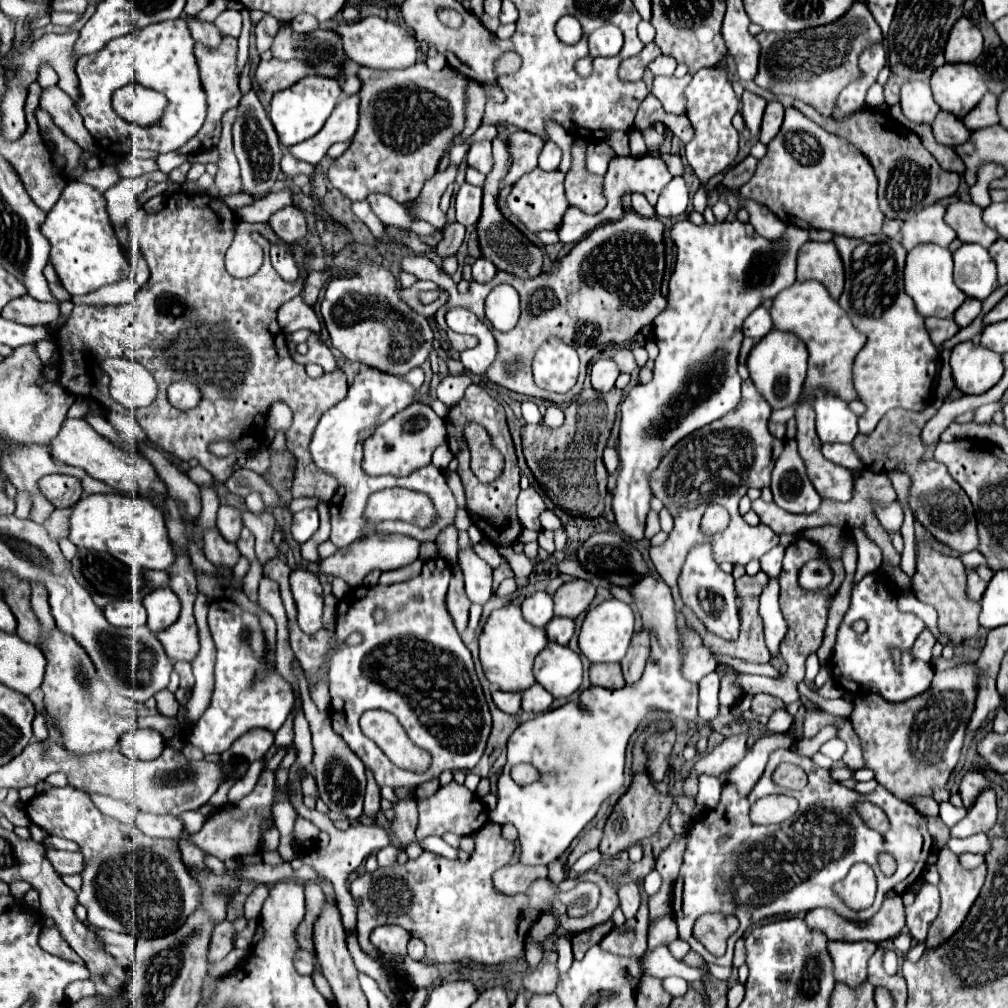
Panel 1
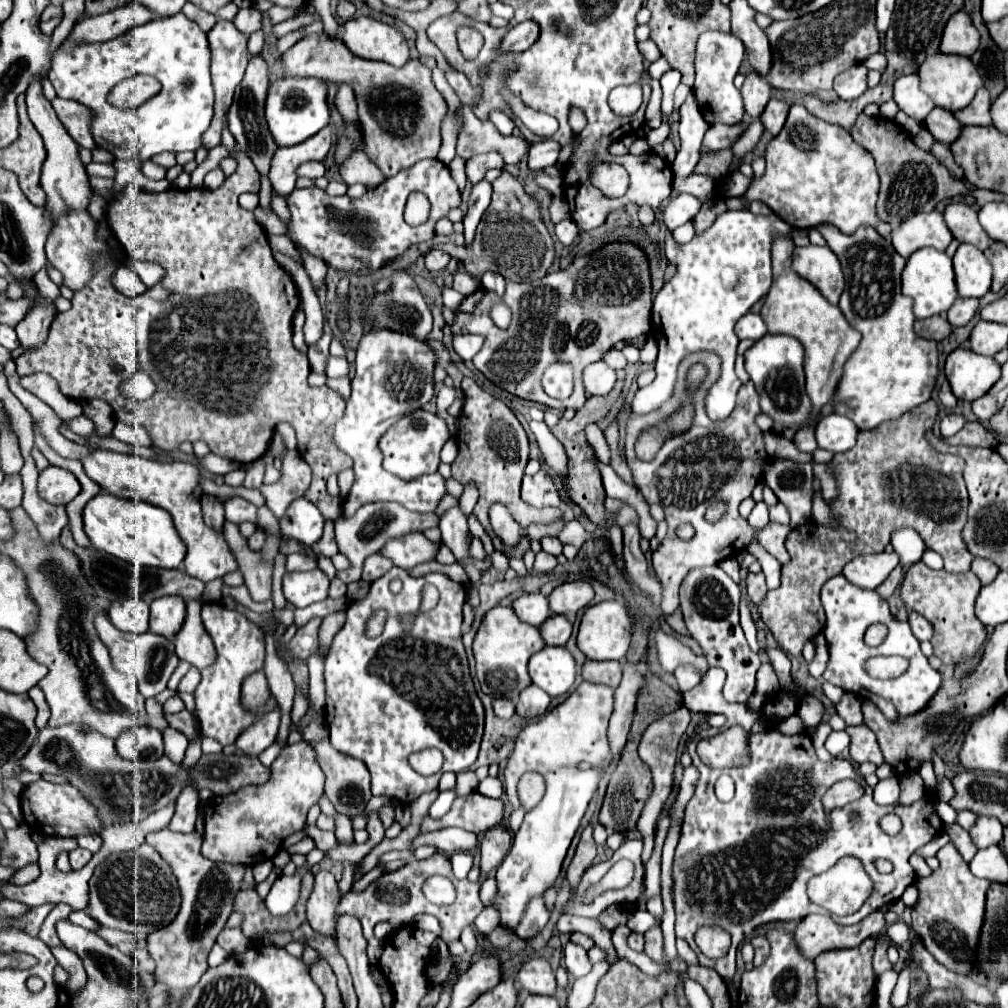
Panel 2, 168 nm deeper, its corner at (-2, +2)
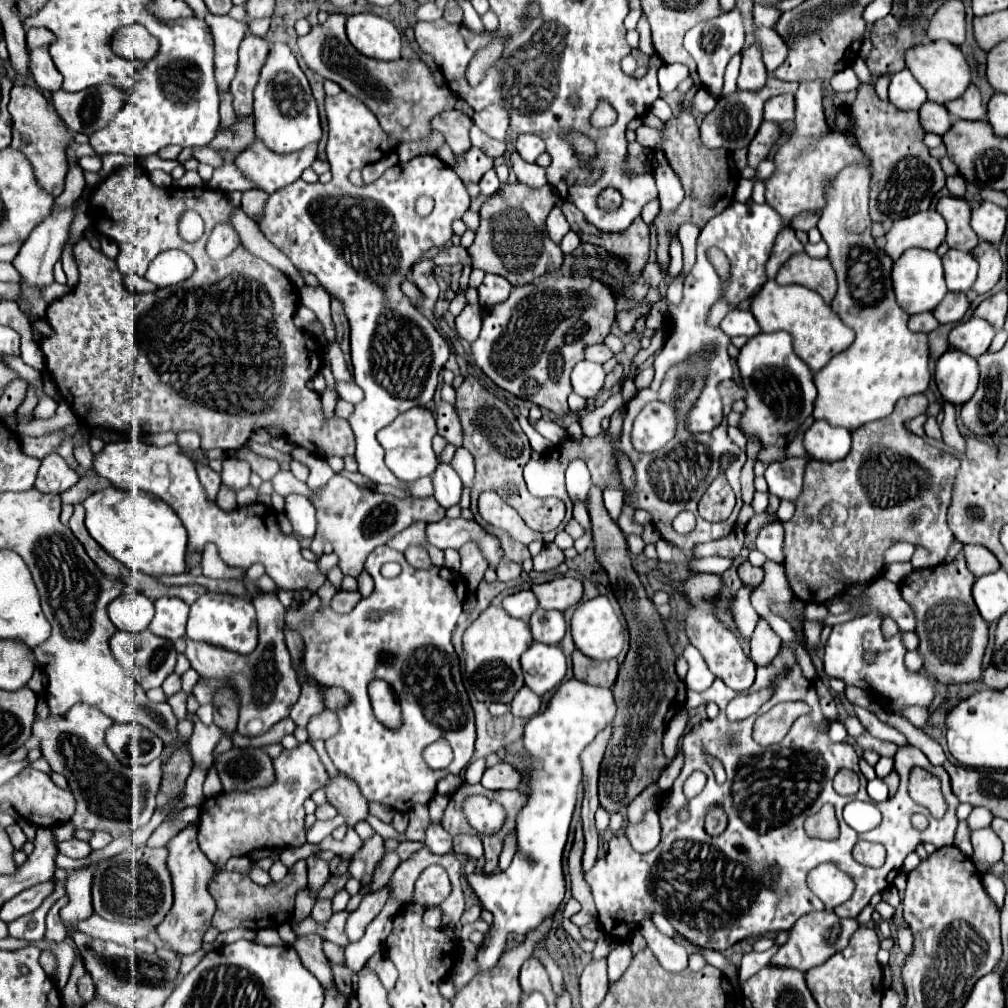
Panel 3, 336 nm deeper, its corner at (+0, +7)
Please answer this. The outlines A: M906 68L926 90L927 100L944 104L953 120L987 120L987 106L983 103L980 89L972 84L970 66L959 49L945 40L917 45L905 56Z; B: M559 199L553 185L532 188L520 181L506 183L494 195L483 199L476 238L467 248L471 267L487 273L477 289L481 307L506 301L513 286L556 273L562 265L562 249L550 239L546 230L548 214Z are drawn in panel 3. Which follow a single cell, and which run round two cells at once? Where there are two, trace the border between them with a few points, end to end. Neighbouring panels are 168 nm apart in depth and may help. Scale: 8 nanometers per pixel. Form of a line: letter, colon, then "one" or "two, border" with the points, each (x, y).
A: two, border (971, 83), (957, 98), (948, 100), (944, 104)
B: two, border (487, 274), (499, 274), (512, 286)

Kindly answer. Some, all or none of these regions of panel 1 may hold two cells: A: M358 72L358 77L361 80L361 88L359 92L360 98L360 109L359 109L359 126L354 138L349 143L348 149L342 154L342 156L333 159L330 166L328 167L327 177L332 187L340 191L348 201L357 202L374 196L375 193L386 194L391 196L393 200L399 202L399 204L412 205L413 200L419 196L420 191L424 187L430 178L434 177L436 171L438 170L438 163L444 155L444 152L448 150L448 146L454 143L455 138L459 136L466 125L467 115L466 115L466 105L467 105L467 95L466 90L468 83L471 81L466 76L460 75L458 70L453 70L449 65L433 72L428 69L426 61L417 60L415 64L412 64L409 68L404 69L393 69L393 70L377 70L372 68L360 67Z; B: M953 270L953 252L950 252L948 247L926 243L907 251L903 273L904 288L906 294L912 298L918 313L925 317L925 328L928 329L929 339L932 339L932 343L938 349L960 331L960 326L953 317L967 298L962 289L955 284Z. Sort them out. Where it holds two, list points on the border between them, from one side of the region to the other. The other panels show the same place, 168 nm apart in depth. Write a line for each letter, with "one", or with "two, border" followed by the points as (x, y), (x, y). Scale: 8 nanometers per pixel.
A: one
B: two, border (925, 318), (928, 316), (952, 318)

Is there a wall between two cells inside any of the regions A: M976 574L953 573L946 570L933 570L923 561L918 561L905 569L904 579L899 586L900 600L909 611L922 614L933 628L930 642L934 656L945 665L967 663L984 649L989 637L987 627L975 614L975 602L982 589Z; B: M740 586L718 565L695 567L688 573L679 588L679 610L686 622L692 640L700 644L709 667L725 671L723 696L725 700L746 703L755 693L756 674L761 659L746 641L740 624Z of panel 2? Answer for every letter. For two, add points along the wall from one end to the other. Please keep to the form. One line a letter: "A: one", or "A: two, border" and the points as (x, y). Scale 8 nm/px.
A: one
B: one

